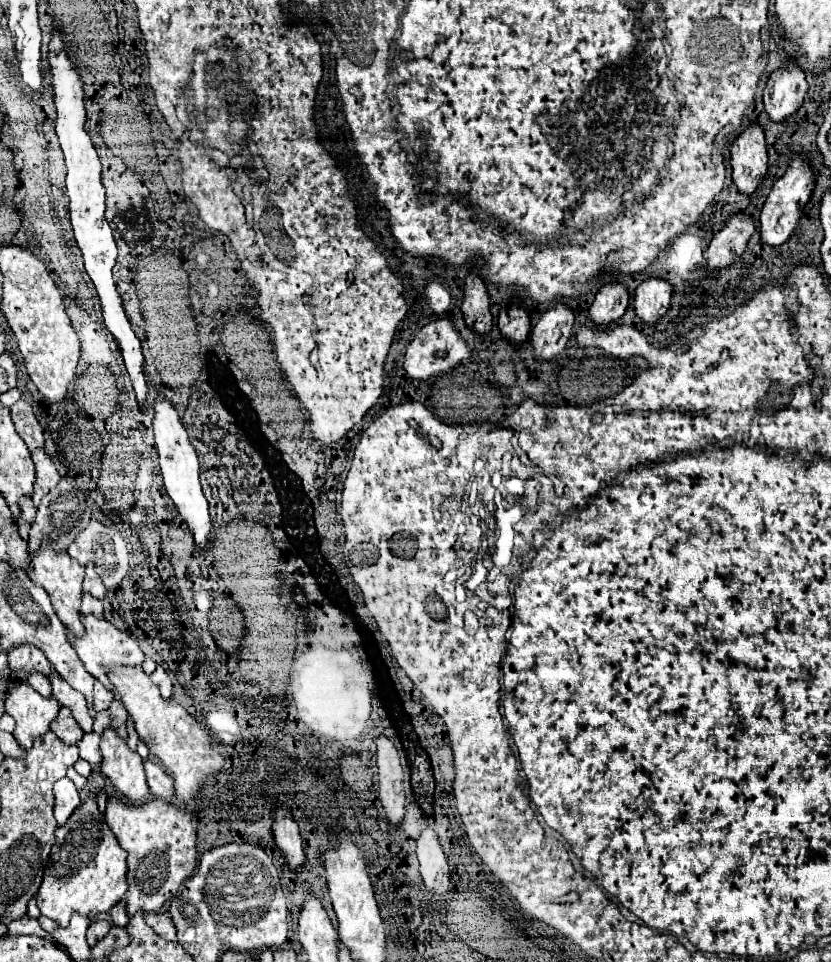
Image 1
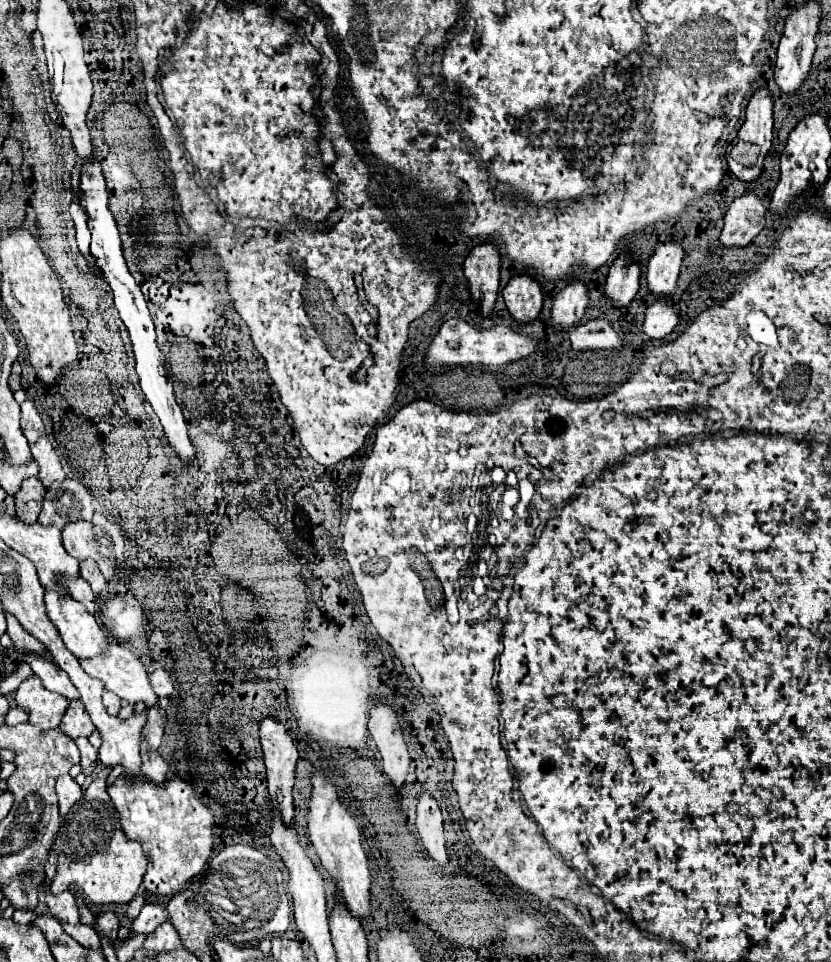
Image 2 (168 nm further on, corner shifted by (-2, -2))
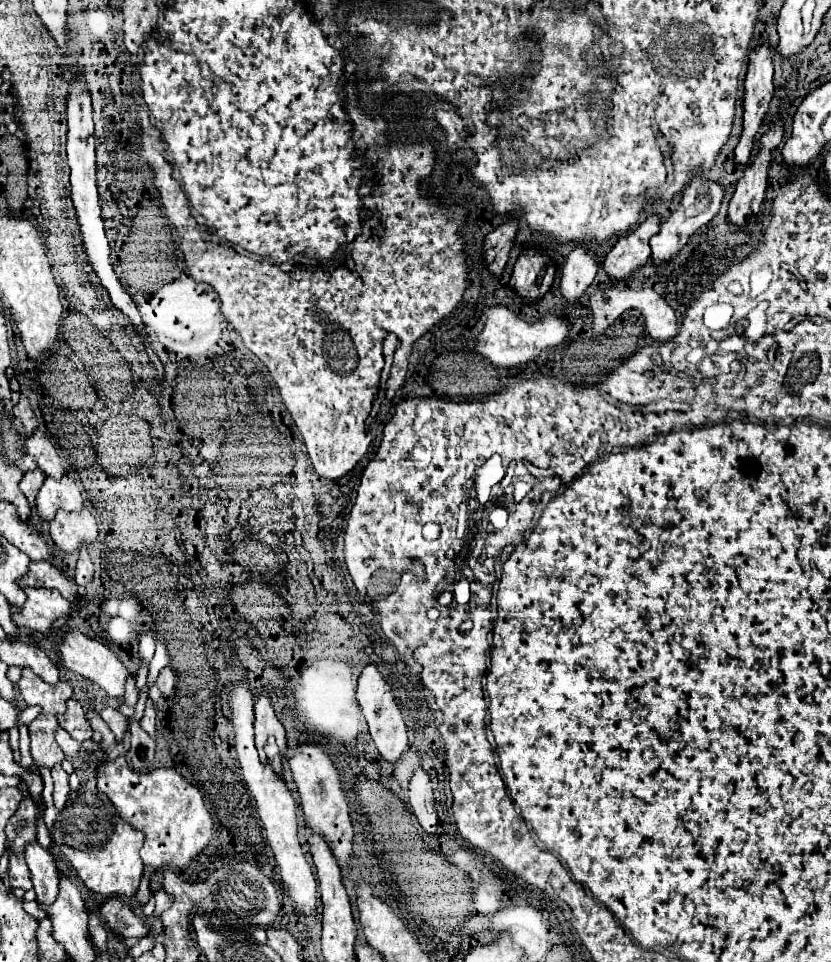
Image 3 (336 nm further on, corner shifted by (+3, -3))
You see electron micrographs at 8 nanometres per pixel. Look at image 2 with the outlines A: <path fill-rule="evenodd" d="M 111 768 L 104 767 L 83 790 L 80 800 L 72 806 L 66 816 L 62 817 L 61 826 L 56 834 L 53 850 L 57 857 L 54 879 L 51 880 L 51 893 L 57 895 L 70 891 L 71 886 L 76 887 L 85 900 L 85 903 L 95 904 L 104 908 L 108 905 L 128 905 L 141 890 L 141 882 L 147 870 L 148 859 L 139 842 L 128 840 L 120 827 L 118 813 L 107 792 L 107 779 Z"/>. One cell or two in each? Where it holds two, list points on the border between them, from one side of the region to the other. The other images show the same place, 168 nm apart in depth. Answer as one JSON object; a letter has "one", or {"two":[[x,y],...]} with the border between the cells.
{"A":"one"}

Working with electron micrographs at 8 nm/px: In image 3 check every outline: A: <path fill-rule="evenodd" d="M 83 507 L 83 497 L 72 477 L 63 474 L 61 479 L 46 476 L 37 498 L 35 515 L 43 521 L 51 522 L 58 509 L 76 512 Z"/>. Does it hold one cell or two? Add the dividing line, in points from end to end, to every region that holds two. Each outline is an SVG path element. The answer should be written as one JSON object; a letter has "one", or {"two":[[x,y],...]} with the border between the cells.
{"A":"one"}

